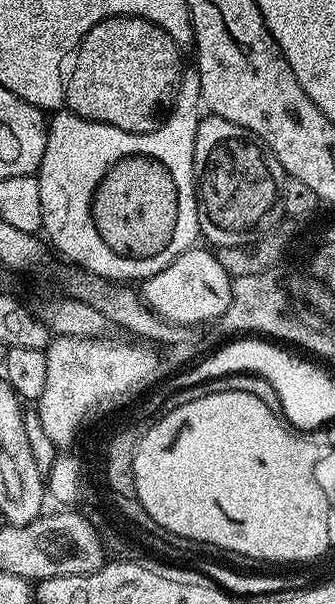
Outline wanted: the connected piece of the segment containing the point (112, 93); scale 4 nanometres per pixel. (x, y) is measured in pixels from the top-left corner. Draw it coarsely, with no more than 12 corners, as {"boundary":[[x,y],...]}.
{"boundary":[[139,16],[85,36],[66,109],[129,133],[174,107],[180,45]]}

